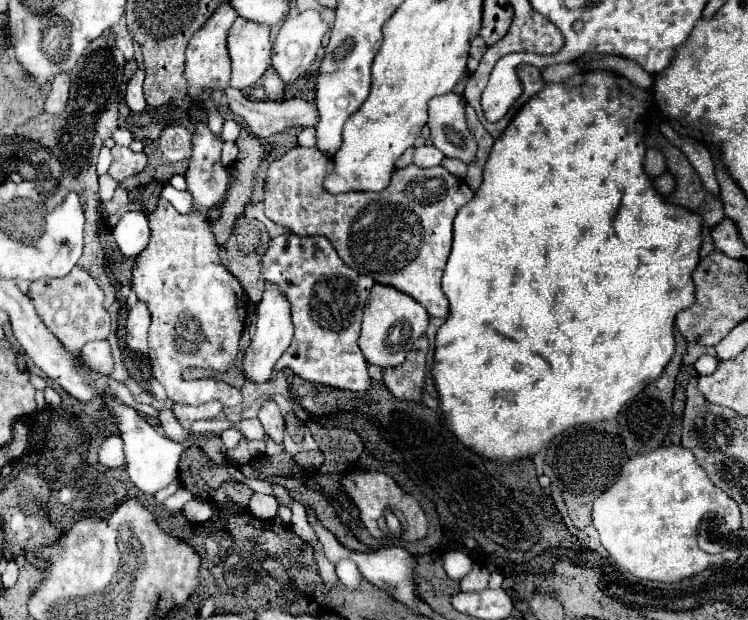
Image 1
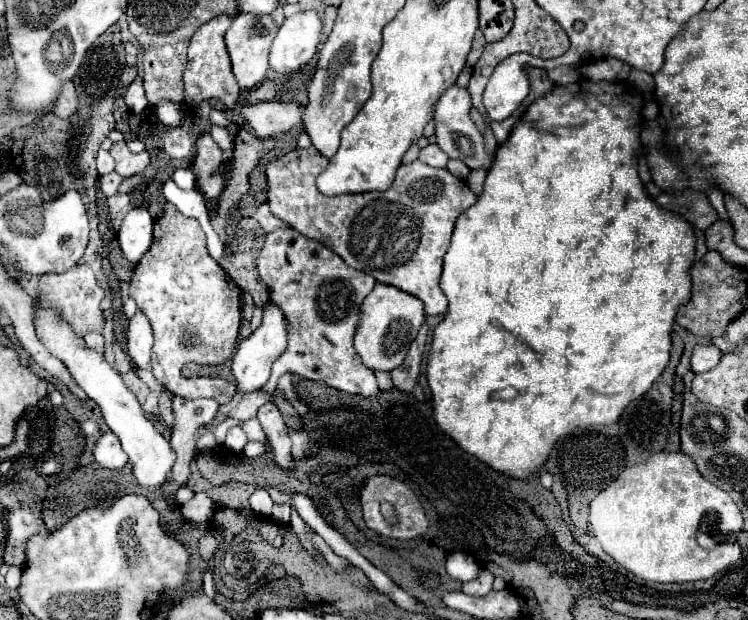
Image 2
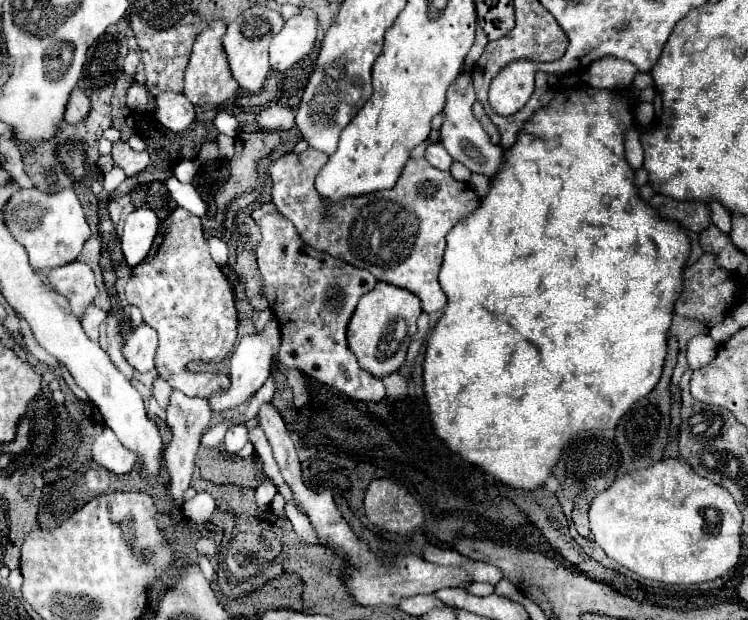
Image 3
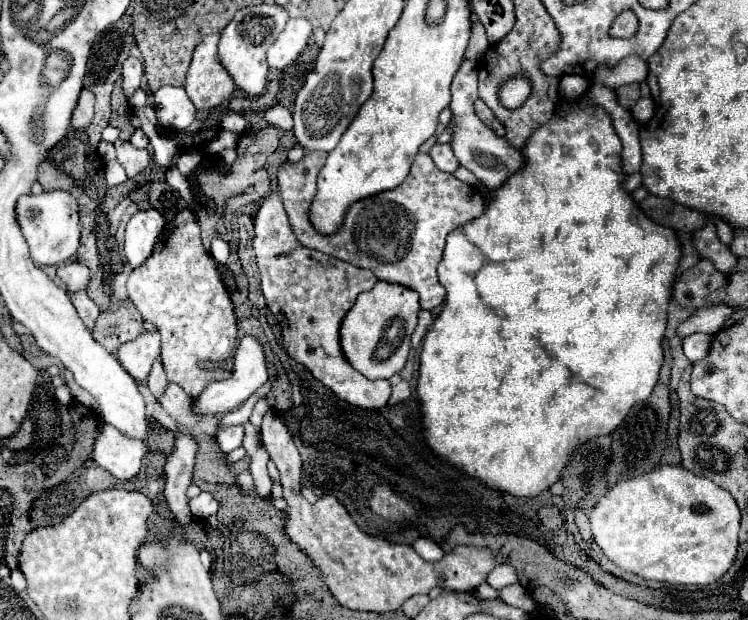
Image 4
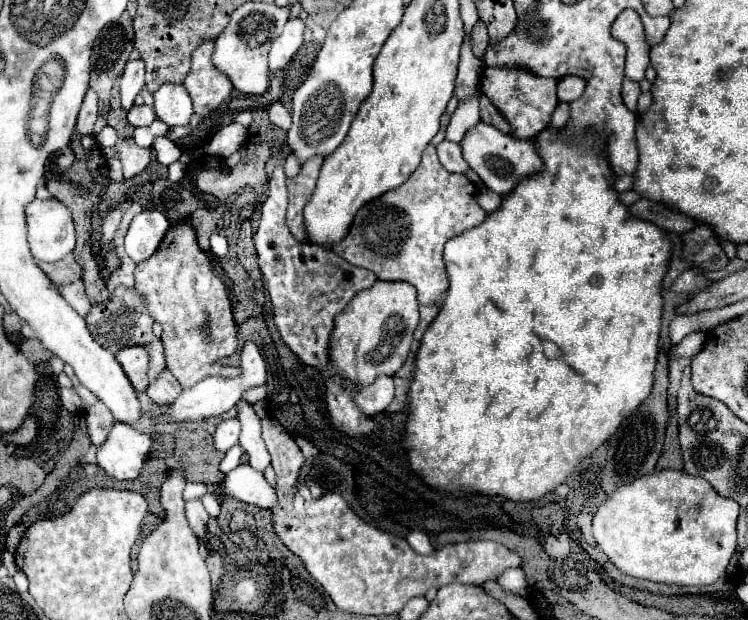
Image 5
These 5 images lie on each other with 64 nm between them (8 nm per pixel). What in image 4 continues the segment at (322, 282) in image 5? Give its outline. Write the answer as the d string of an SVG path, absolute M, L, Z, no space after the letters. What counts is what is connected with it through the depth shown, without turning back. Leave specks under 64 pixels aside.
M278 190L262 202L254 218L254 250L262 276L262 292L270 312L282 328L282 346L286 354L306 366L316 380L334 390L334 394L358 408L376 410L390 398L388 380L368 380L346 360L340 346L340 326L350 312L356 296L370 290L378 280L370 270L336 260L318 250L310 250L296 240L288 216L280 204Z

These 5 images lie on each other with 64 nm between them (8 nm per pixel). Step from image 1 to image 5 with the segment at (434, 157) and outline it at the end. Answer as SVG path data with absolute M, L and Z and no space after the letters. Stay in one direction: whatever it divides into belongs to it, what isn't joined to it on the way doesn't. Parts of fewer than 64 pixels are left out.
M440 142L436 146L436 154L438 160L444 168L448 168L448 172L466 172L468 164L464 162L462 154L460 154L460 146L456 142Z

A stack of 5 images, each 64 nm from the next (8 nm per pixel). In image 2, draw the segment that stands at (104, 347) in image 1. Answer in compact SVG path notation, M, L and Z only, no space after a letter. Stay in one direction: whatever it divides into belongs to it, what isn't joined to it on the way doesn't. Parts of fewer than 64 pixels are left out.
M90 334L90 336L84 338L84 340L86 340L86 344L88 344L90 350L94 350L94 352L98 352L98 354L104 356L106 348L104 348L104 338L102 338L102 334Z

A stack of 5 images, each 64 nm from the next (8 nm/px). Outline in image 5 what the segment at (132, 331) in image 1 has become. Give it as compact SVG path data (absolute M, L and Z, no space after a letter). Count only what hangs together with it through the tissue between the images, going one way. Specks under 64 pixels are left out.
M126 346L120 352L116 352L116 360L124 368L126 376L134 384L138 392L146 390L148 386L148 356L150 348L148 346Z

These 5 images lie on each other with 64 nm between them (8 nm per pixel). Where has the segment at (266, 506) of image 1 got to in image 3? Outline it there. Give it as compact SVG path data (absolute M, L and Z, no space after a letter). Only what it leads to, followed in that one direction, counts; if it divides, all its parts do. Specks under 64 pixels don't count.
M262 482L258 488L256 488L256 494L254 494L254 500L256 500L256 506L260 508L268 508L272 498L276 494L276 486L270 484L270 482Z

